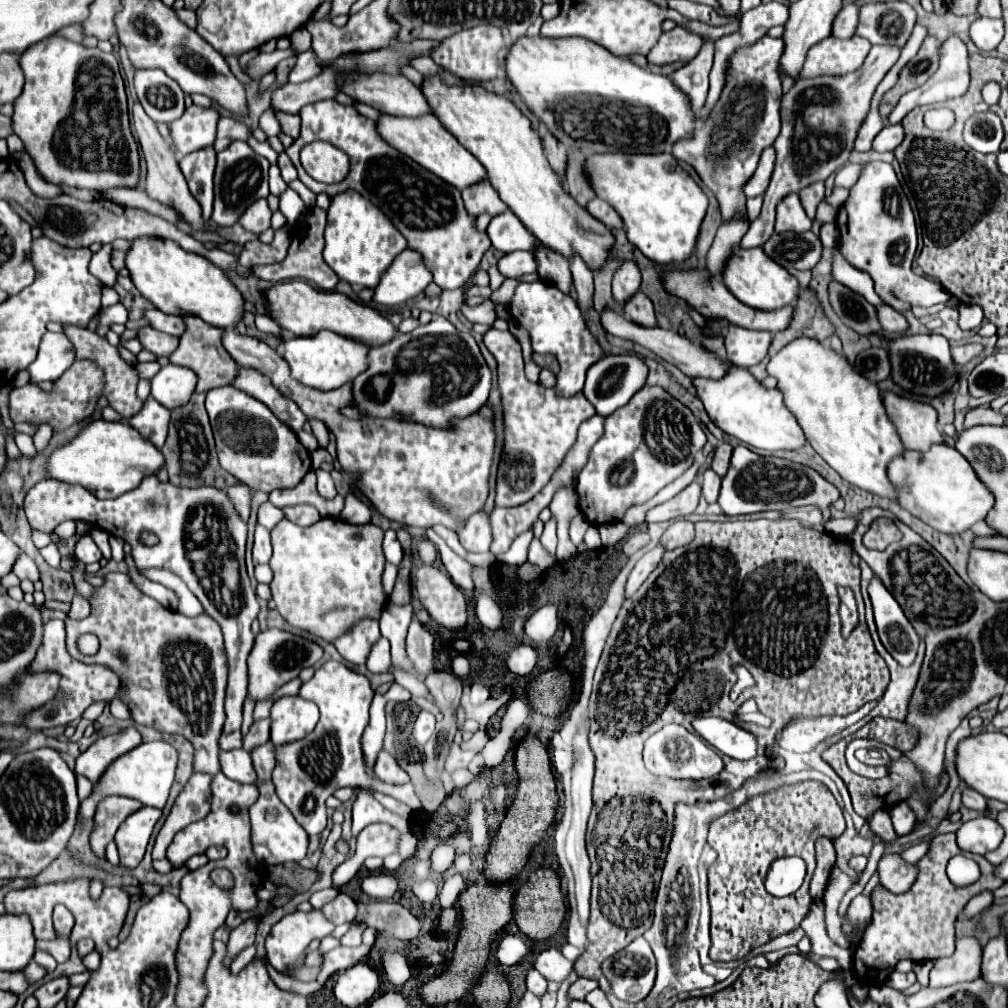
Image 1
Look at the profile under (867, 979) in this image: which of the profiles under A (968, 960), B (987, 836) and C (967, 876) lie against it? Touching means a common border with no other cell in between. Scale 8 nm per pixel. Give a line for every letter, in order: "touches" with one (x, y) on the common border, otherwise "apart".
A: touches (950, 955)
B: touches (964, 849)
C: touches (971, 859)

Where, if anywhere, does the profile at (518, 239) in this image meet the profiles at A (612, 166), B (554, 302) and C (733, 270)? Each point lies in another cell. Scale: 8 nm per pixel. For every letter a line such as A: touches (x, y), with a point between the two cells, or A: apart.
A: apart
B: apart
C: apart

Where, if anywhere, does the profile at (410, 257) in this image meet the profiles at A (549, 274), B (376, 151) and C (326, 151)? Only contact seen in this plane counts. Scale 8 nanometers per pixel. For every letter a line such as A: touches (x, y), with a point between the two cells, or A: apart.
A: apart
B: touches (422, 260)
C: apart

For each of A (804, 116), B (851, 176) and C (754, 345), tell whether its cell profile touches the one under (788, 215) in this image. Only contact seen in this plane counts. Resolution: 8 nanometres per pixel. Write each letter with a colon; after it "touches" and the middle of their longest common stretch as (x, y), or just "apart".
A: touches (777, 204)
B: apart
C: apart

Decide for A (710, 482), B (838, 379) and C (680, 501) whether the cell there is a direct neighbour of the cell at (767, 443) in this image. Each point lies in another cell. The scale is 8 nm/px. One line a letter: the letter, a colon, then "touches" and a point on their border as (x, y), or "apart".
A: apart
B: touches (793, 415)
C: apart

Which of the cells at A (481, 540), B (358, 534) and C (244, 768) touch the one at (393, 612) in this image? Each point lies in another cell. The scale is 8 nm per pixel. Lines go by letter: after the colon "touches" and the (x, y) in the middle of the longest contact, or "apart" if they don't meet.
A: apart
B: touches (381, 608)
C: apart

